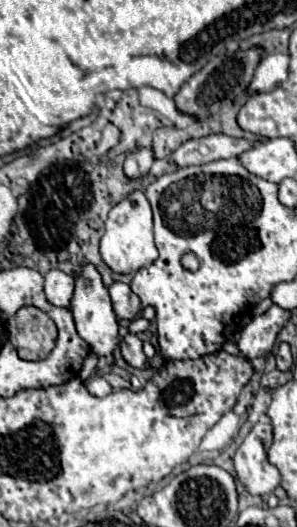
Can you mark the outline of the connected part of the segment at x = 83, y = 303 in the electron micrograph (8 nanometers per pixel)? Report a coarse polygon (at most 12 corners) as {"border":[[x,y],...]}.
{"border":[[84,265],[70,309],[98,357],[120,343],[100,273]]}

